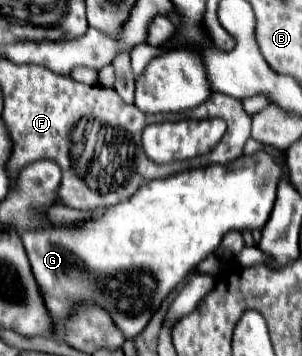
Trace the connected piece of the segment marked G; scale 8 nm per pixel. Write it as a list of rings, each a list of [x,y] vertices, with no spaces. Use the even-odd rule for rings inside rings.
[[[258,150],[256,154],[244,156],[244,160],[238,158],[226,166],[202,166],[164,180],[152,180],[150,184],[144,184],[130,200],[102,210],[96,220],[76,226],[24,232],[22,244],[50,318],[62,324],[66,316],[70,316],[74,304],[80,300],[94,300],[98,306],[110,312],[128,340],[136,338],[172,288],[184,280],[184,276],[194,270],[200,260],[214,254],[228,232],[256,230],[266,224],[282,176],[284,170],[278,168],[270,154]]]

